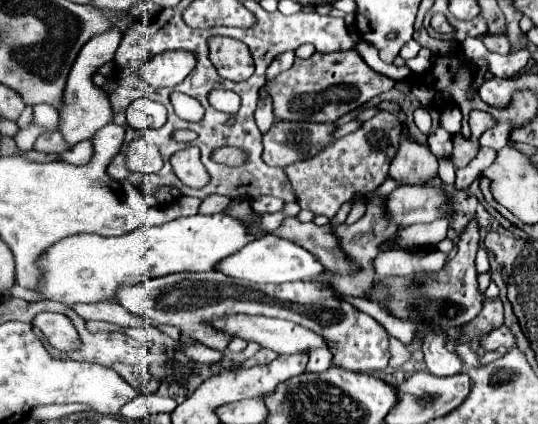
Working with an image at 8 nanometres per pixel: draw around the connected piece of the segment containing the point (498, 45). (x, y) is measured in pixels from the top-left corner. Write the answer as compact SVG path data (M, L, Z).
M486 34L482 38L482 42L486 42L488 52L496 52L496 54L510 54L510 42L506 36L502 34Z

